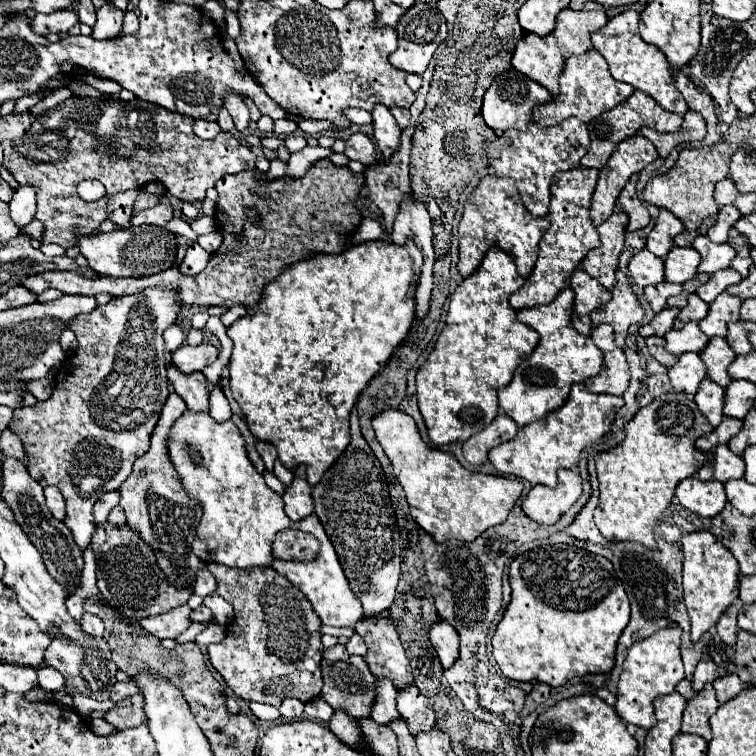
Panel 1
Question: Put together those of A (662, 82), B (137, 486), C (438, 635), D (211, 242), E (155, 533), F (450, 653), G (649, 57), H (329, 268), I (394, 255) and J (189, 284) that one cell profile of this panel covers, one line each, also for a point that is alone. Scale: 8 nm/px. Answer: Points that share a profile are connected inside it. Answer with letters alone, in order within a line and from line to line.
A G
B E
C F
D
H I
J

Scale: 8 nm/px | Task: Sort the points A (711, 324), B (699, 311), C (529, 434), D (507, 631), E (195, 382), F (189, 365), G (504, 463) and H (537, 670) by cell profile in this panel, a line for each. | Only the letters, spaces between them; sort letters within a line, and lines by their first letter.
A
B
C G
D H
E
F

